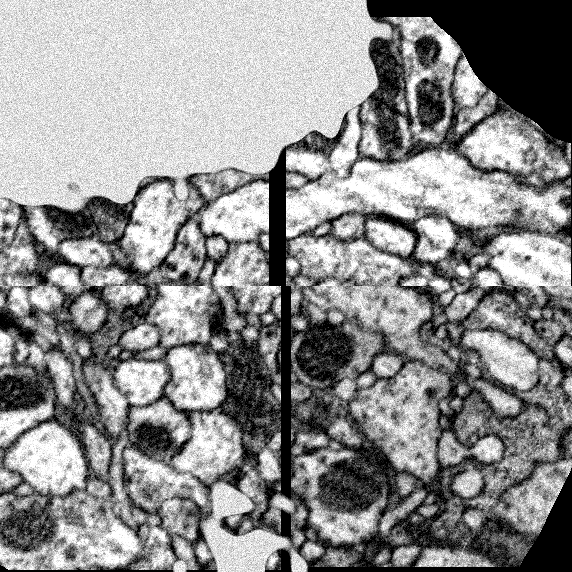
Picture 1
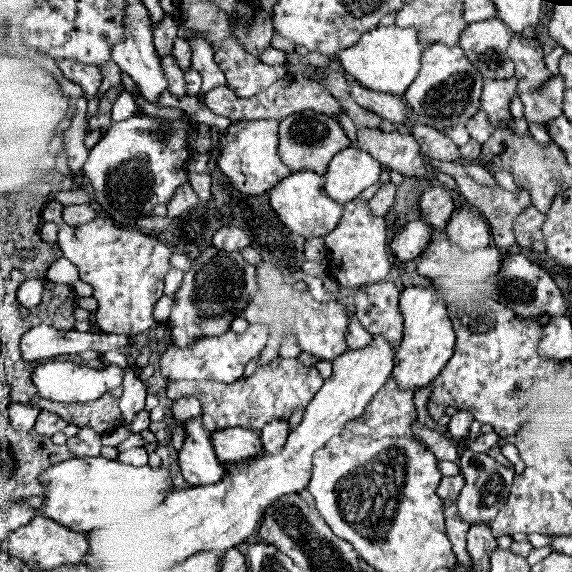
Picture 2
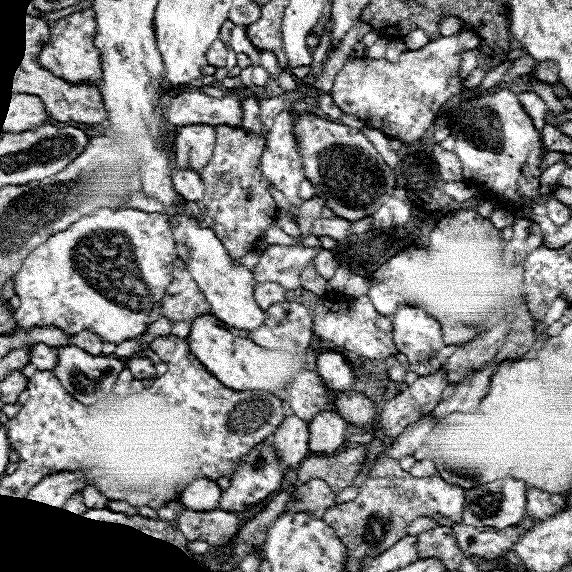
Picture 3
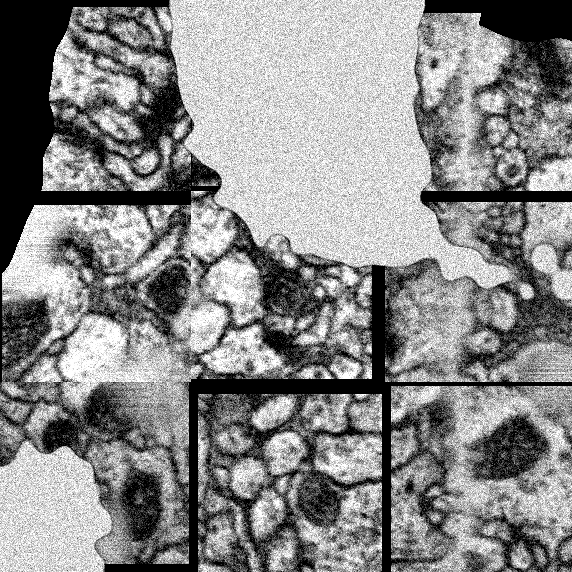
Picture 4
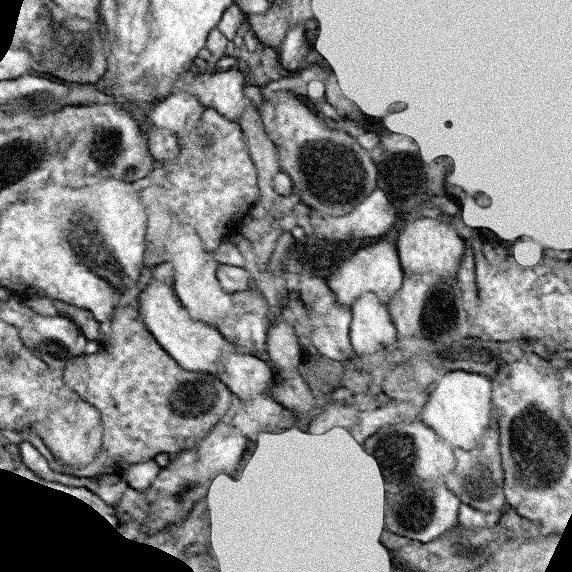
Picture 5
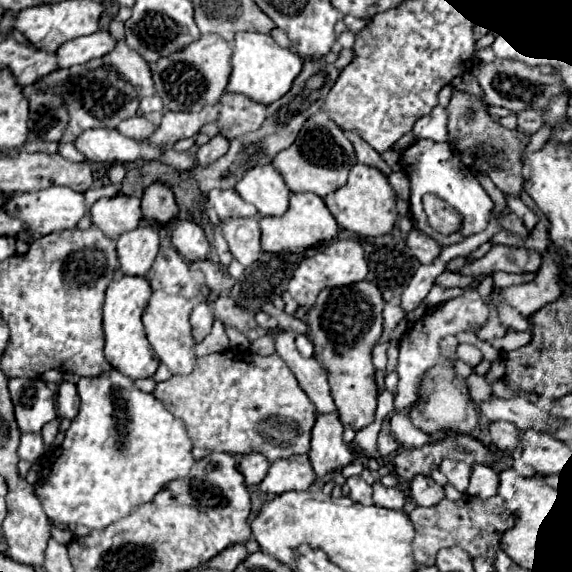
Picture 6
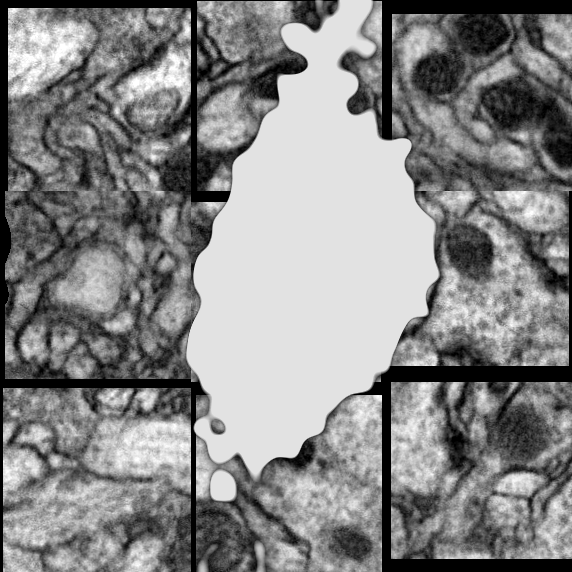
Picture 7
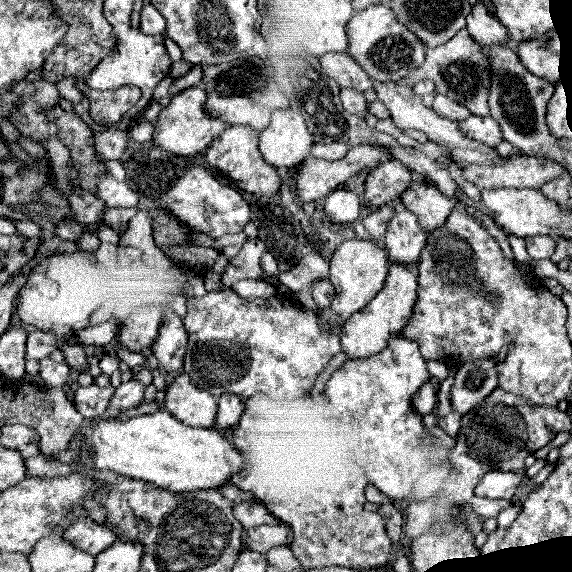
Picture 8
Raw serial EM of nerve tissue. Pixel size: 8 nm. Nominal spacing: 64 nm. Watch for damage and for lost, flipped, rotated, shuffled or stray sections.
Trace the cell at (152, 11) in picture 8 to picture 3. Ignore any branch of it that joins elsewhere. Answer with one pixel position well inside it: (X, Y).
(560, 215)

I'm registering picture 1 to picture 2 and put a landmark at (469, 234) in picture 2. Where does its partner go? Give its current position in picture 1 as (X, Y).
(68, 276)

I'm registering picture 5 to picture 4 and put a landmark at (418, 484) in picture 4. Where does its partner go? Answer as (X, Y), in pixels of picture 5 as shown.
(123, 331)

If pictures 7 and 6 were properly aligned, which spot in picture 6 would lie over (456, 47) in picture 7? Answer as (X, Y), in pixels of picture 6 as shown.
(177, 55)

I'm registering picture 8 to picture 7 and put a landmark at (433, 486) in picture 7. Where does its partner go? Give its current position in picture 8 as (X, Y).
(412, 490)

